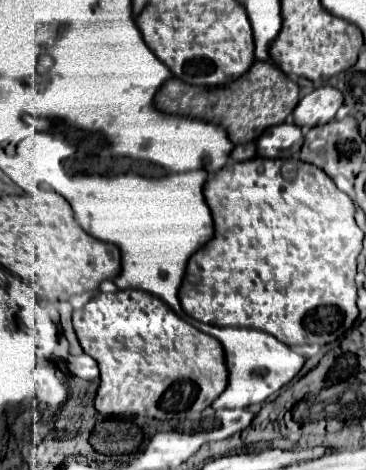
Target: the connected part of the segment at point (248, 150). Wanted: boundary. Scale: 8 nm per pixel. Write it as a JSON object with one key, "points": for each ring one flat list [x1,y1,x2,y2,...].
{"points":[[246,143,246,145,236,145,232,151,234,161,248,161,256,157,256,143]]}

